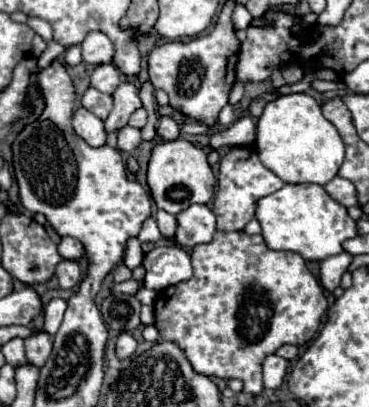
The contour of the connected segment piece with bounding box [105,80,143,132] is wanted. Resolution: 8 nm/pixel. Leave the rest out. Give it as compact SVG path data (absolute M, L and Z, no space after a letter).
M127 80L117 86L117 90L113 92L113 100L115 100L115 106L113 106L109 118L105 120L107 132L123 128L123 126L127 124L129 116L131 116L137 108L143 106L143 104L141 104L141 98L139 98L139 90L137 90L131 82L127 82Z

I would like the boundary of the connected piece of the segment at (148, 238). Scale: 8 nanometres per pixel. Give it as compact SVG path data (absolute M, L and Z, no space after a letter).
M147 218L147 220L143 222L143 228L141 228L141 232L139 232L137 238L139 238L141 242L159 242L159 240L171 240L171 242L175 242L175 238L165 238L165 236L159 232L157 222L155 222L153 218Z

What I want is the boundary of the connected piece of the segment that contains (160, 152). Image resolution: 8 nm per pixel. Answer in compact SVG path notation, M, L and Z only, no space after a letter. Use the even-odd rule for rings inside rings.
M179 138L159 142L153 148L147 168L147 184L157 208L169 214L179 214L191 204L207 204L213 198L215 176L207 162L207 152L201 146Z

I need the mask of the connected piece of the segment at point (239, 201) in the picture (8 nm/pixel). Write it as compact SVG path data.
M237 146L231 148L219 166L217 176L217 194L213 200L213 212L217 216L217 230L243 230L245 224L255 216L255 200L261 196L273 194L275 190L283 188L285 182L277 178L271 170L267 170L253 146Z

